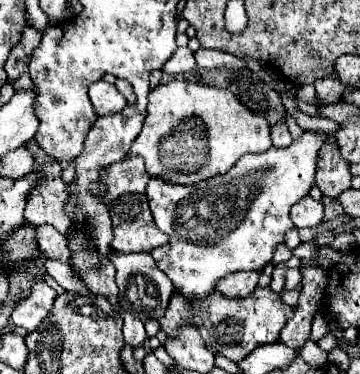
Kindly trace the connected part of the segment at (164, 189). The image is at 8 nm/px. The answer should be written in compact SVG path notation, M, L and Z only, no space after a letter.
M304 131L292 145L284 149L270 147L268 153L244 155L228 173L212 177L208 181L198 181L196 185L172 185L160 181L160 177L148 181L146 197L158 229L168 233L168 249L154 249L152 257L160 271L168 275L182 295L188 299L200 299L214 291L218 279L236 271L262 271L274 255L274 249L284 243L286 233L294 227L290 219L290 207L296 205L314 185L316 157L322 143L328 139L326 133Z

